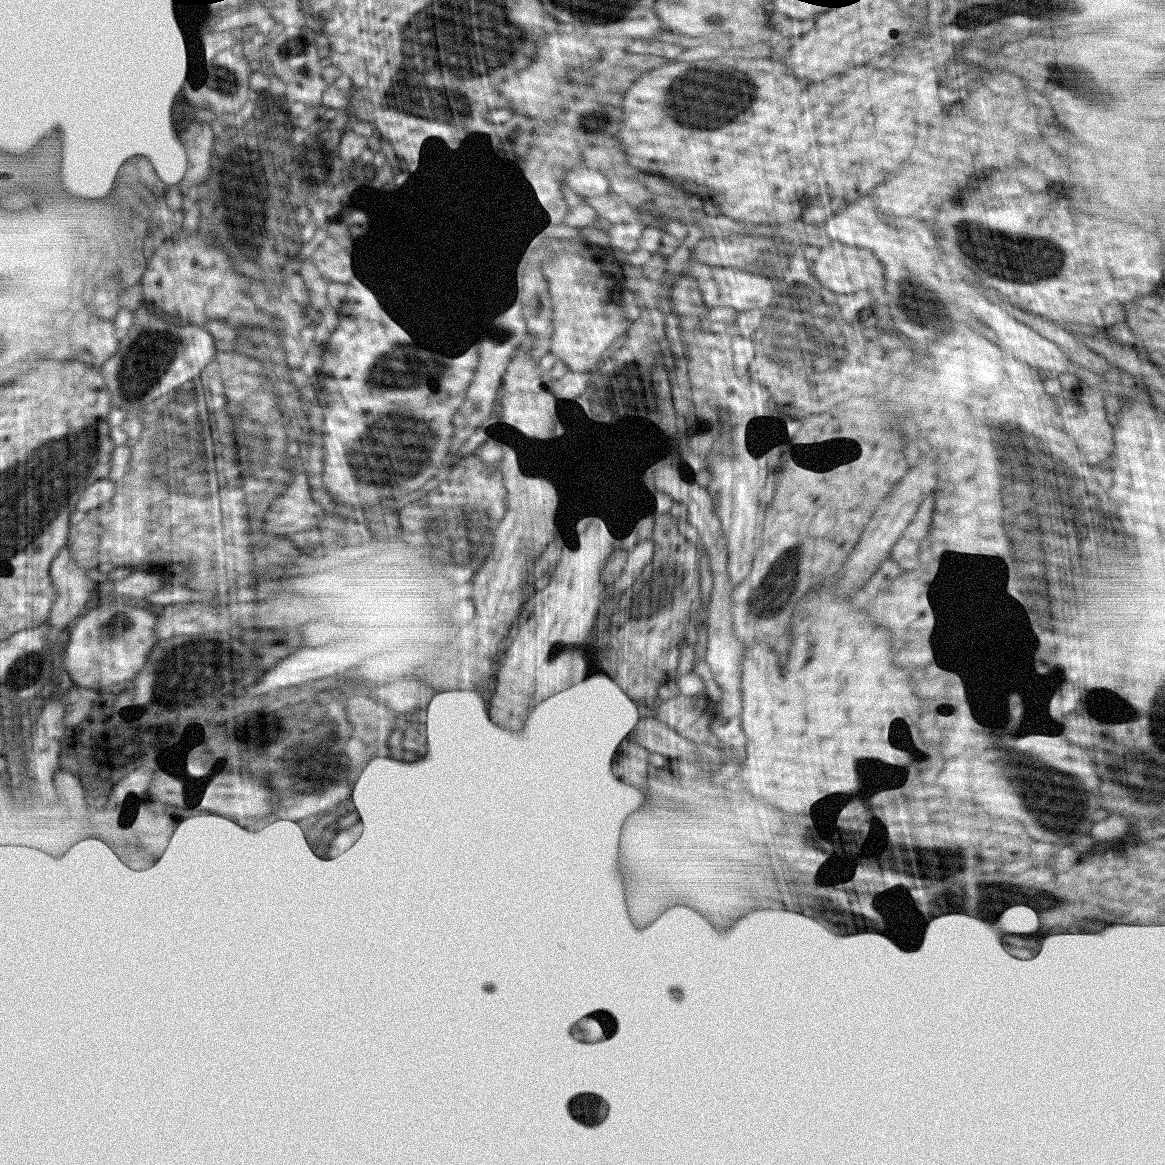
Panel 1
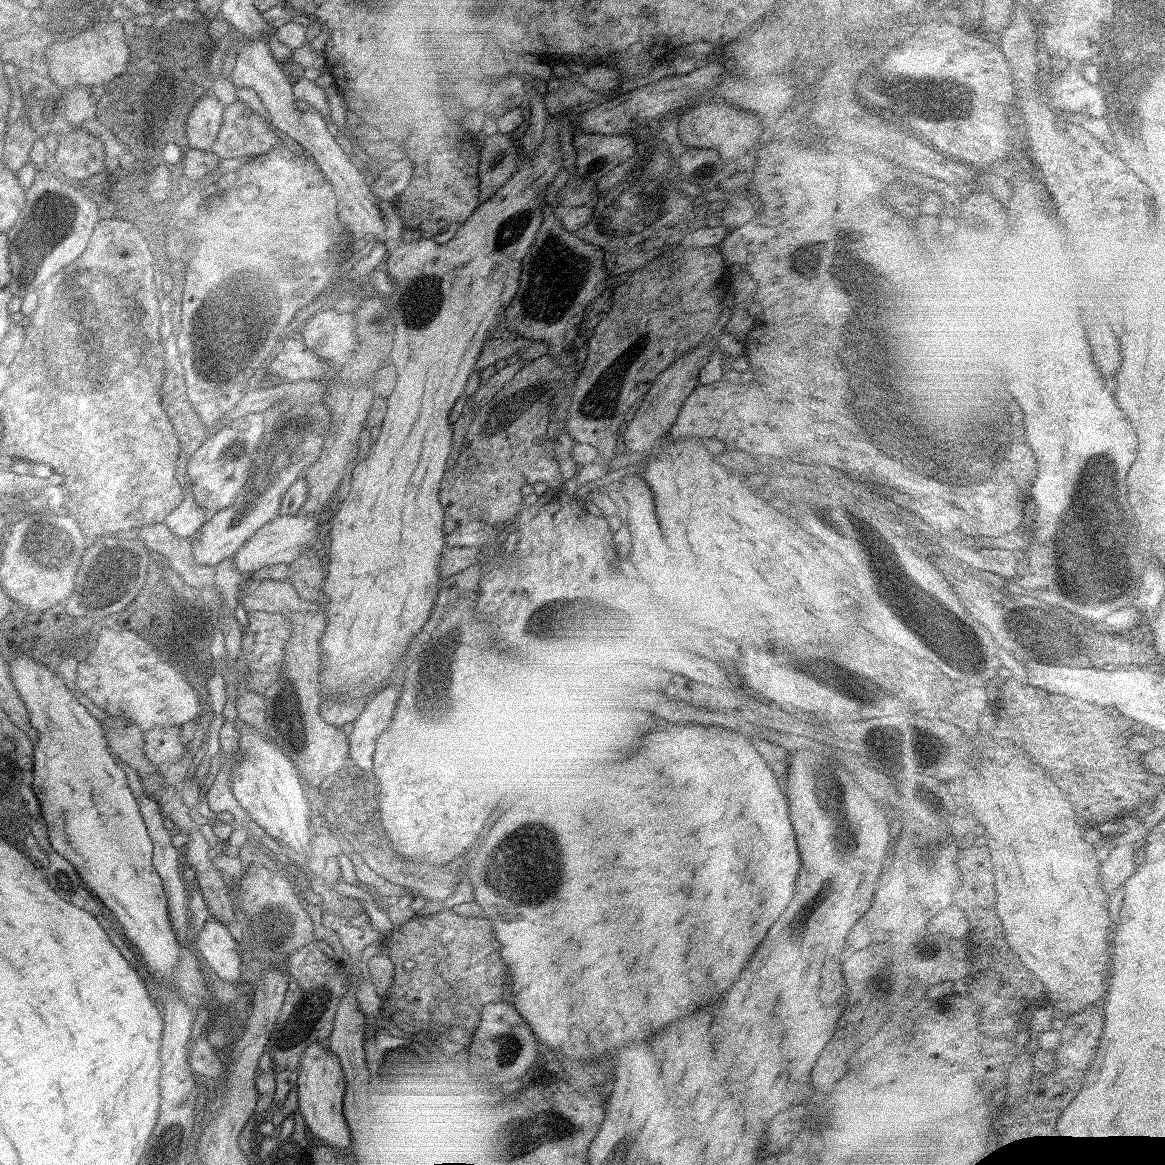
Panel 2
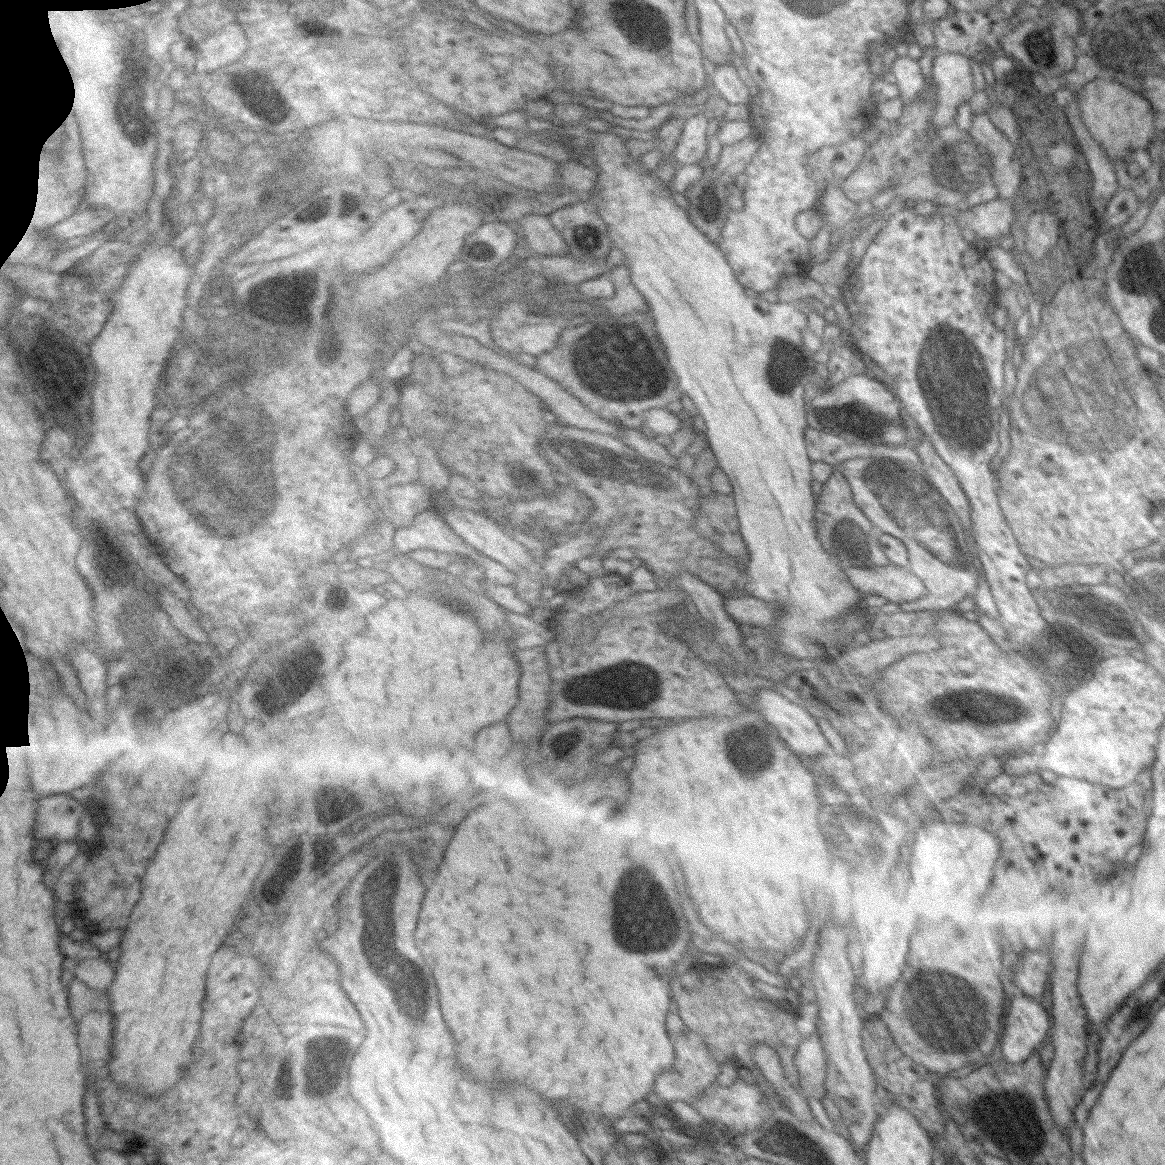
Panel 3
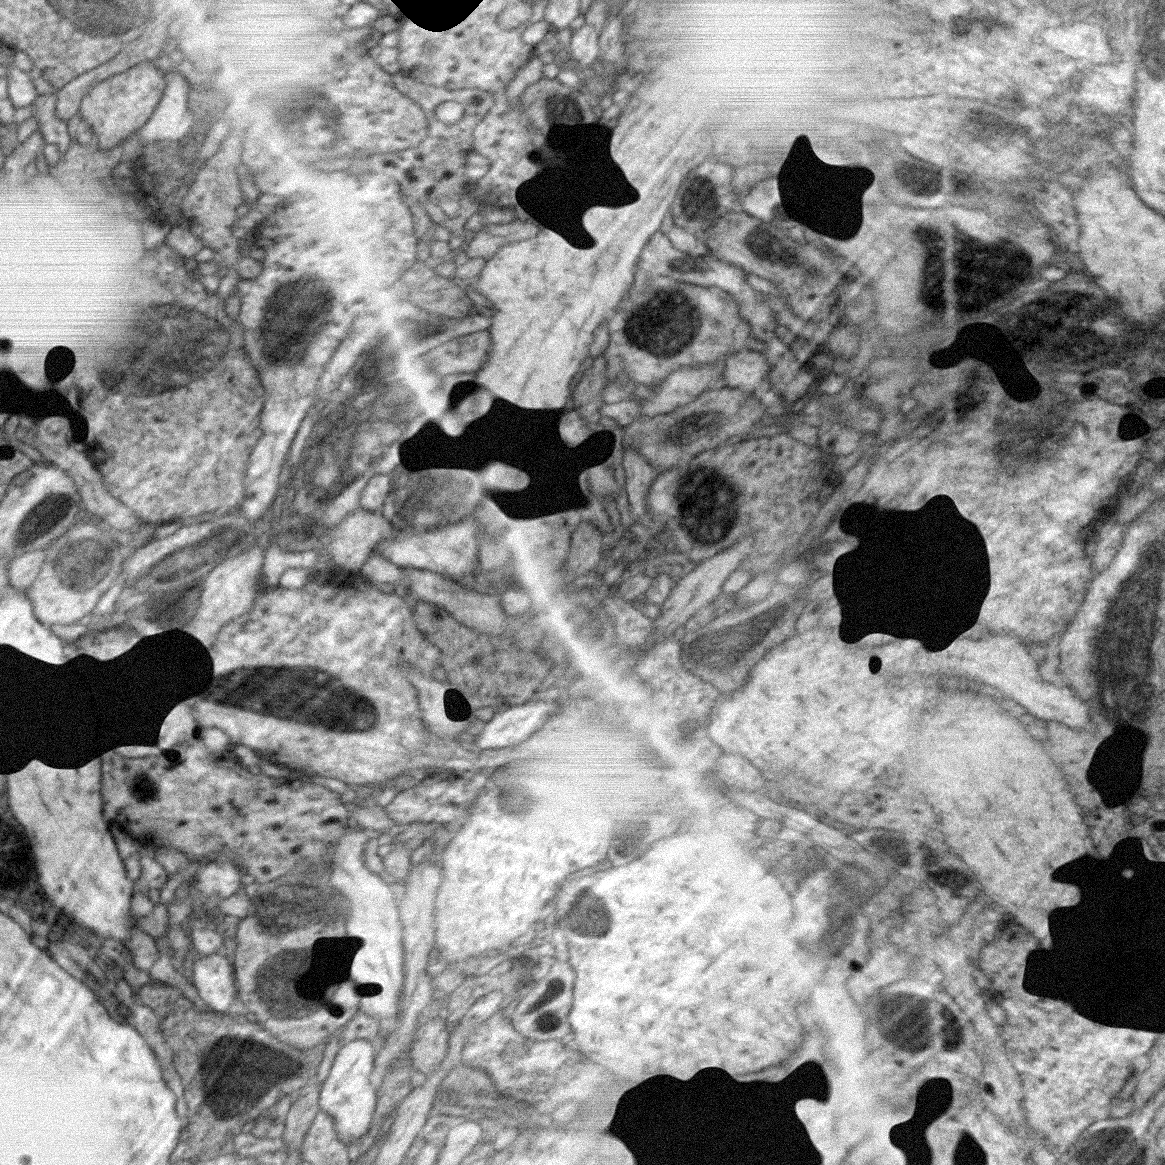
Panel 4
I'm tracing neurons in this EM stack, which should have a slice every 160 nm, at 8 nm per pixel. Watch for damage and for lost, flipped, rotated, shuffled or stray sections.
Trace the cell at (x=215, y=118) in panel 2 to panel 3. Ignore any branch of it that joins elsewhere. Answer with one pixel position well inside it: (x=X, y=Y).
(x=1005, y=170)

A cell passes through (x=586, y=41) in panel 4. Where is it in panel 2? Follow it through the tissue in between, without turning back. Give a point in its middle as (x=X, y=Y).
(x=508, y=94)

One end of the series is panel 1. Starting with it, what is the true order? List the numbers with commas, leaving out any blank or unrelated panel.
1, 2, 3, 4

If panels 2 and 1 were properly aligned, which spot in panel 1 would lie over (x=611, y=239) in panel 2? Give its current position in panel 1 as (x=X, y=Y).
(x=782, y=381)

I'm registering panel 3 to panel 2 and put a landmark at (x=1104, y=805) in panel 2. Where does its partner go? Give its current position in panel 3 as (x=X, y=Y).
(x=104, y=903)

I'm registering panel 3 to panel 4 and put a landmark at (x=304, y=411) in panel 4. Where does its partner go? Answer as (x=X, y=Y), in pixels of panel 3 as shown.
(x=952, y=482)

